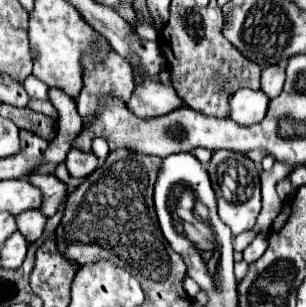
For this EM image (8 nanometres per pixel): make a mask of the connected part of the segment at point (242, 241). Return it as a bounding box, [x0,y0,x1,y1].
[233,230,267,252]

